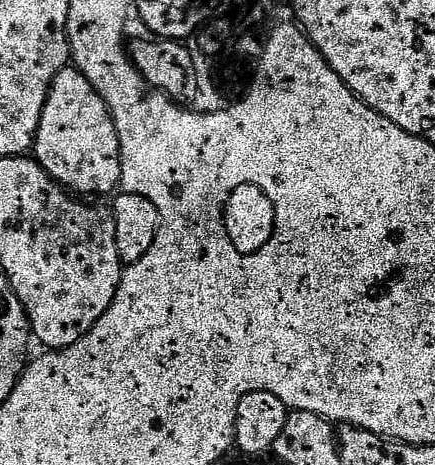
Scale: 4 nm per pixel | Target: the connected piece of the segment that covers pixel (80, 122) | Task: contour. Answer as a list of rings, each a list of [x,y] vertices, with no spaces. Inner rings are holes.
[[[73,65],[65,66],[65,68],[54,77],[53,84],[49,86],[49,96],[45,102],[45,108],[42,111],[42,117],[39,121],[37,134],[33,138],[31,151],[36,158],[38,165],[46,172],[46,174],[49,175],[49,178],[52,179],[55,184],[60,185],[65,191],[72,193],[74,196],[89,197],[85,195],[109,194],[109,196],[112,196],[121,186],[121,155],[118,120],[113,117],[112,113],[108,109],[108,105],[104,103],[103,97],[96,92],[96,89],[92,87],[91,82],[88,81],[87,77],[85,77],[83,73],[78,71]]]

